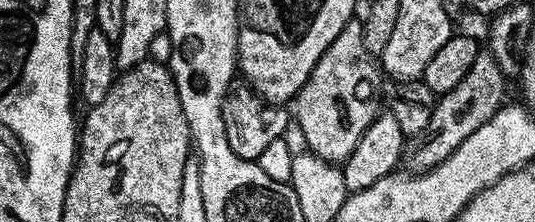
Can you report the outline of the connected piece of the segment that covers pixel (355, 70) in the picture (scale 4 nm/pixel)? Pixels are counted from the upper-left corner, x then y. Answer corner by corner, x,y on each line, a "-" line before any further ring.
348,20
327,50
323,50
319,62
315,62
315,70
311,70
307,82
295,97
295,124
301,127
302,138
312,151
331,164
340,165
349,157
363,136
363,130
367,130
377,113
382,111
383,104
377,97
377,83
382,73
371,61
370,52
364,46
362,21

